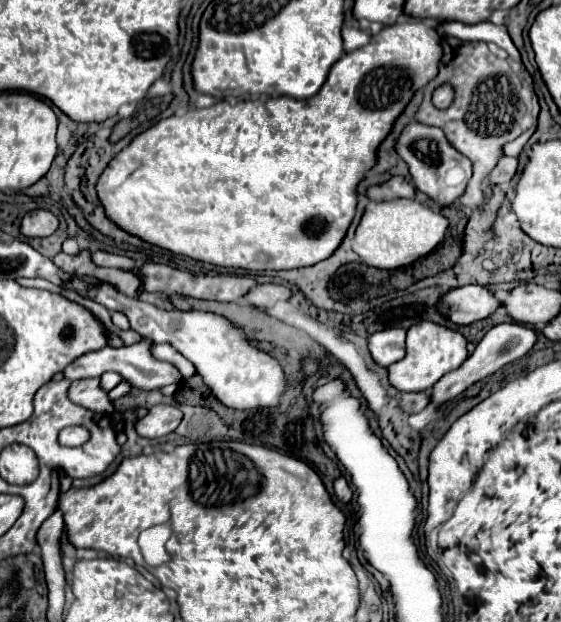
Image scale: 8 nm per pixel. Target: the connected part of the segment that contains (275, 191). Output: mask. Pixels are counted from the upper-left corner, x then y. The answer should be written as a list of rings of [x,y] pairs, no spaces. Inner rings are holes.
[[[400,21],[384,27],[380,33],[370,37],[370,43],[342,55],[330,69],[328,79],[320,87],[320,91],[310,99],[292,99],[292,97],[276,97],[268,101],[240,101],[228,103],[218,101],[208,109],[190,109],[184,115],[172,115],[162,119],[134,137],[134,141],[124,147],[112,161],[106,171],[102,171],[102,179],[98,179],[98,199],[106,207],[106,215],[118,223],[118,227],[150,245],[168,249],[176,255],[188,255],[190,259],[220,265],[220,267],[236,267],[248,271],[280,271],[280,269],[298,269],[308,267],[318,261],[330,257],[346,235],[348,225],[354,219],[356,211],[356,183],[362,179],[366,169],[374,165],[376,147],[388,135],[394,119],[408,105],[412,93],[422,89],[430,79],[438,73],[440,61],[440,35],[426,21]]]

